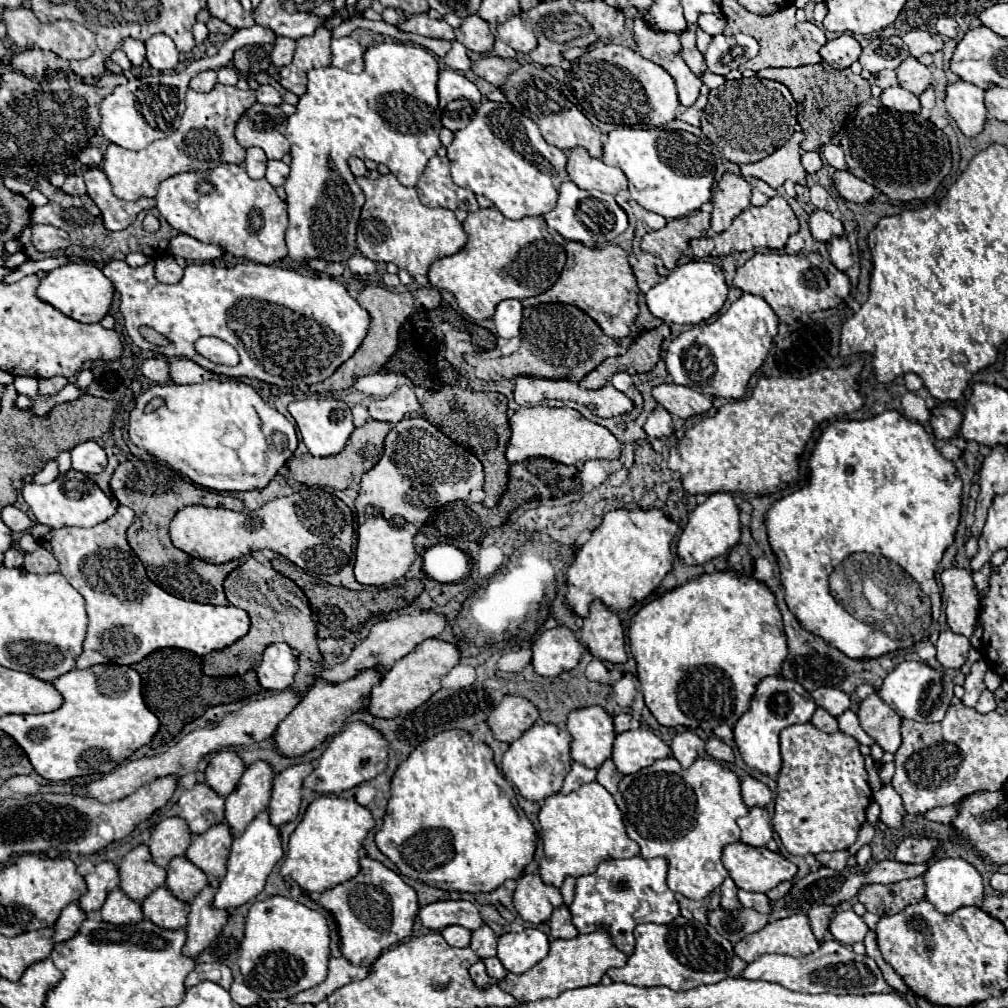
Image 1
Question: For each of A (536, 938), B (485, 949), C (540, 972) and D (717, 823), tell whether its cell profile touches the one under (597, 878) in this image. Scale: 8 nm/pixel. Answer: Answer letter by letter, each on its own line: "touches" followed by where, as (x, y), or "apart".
A: apart
B: apart
C: touches (610, 935)
D: touches (667, 870)

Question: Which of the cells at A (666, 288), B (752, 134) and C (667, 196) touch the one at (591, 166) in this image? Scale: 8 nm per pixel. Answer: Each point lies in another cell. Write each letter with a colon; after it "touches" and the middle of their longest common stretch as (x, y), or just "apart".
A: apart
B: apart
C: touches (619, 168)

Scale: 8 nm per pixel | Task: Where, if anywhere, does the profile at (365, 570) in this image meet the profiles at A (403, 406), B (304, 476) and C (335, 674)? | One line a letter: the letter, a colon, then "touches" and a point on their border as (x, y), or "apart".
A: touches (403, 419)
B: touches (379, 457)
C: apart

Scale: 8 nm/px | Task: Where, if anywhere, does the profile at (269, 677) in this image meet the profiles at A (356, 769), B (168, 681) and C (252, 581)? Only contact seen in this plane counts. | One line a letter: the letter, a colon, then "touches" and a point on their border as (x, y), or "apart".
A: apart
B: touches (258, 679)
C: touches (269, 645)

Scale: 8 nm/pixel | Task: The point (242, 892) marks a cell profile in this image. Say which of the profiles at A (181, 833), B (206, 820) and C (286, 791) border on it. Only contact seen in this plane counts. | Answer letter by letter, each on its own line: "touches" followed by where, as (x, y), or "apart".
A: apart
B: apart
C: touches (270, 819)

